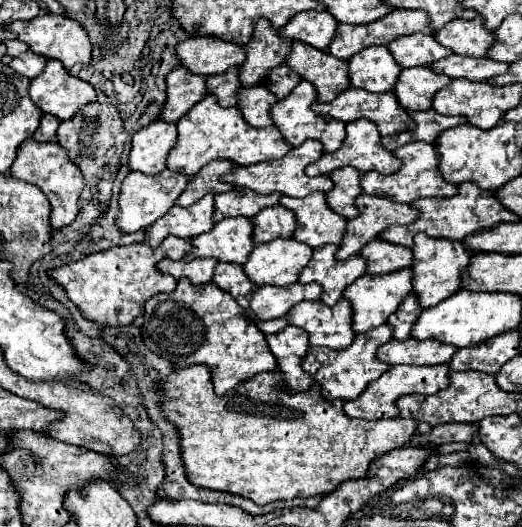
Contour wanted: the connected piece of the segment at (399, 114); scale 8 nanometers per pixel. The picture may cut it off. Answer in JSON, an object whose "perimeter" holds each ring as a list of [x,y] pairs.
{"perimeter":[[[347,89],[343,91],[335,101],[331,103],[315,103],[313,109],[319,113],[319,115],[325,115],[325,117],[333,117],[333,119],[339,119],[339,121],[355,121],[355,119],[369,119],[373,123],[377,123],[379,127],[379,133],[381,135],[395,135],[395,133],[401,133],[401,131],[411,131],[415,129],[415,121],[411,121],[407,109],[403,109],[397,101],[397,95],[393,91],[387,91],[387,93],[369,93],[369,91],[363,91],[363,89]]]}

